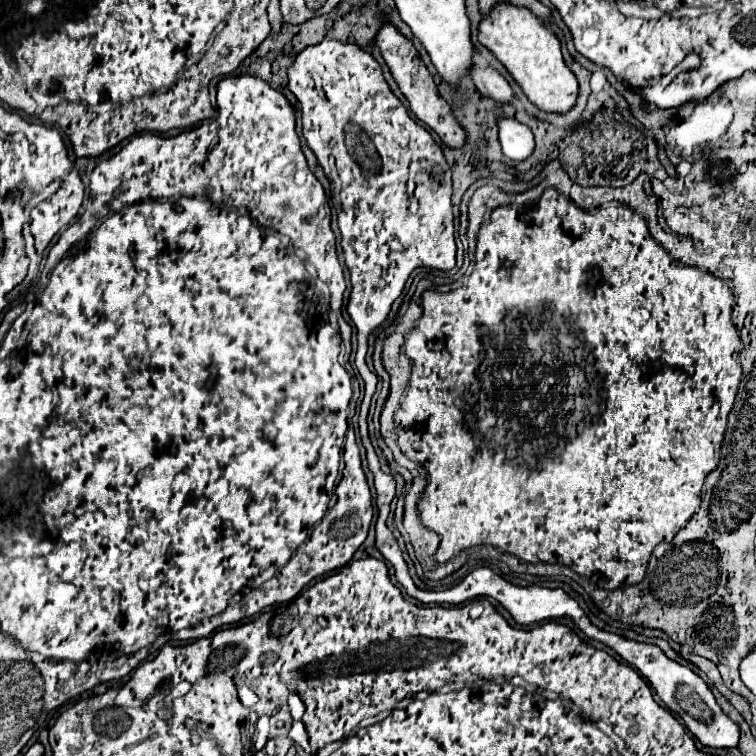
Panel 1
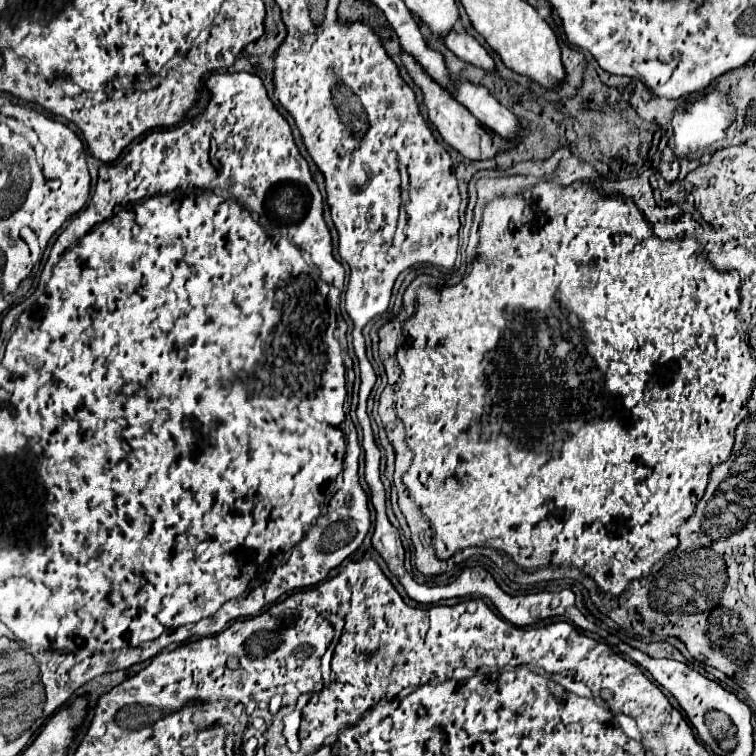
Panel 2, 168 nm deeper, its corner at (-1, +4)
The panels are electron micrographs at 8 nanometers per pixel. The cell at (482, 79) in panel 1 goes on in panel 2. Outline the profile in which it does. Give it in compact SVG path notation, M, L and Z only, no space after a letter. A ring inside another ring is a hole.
M451 32L445 40L445 46L463 62L469 62L485 72L493 72L495 70L495 62L493 58L489 56L489 52L469 34L465 32Z

